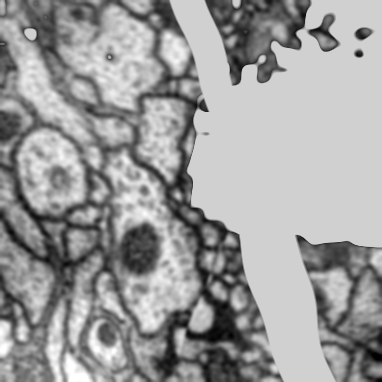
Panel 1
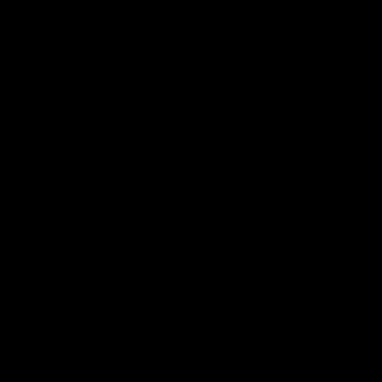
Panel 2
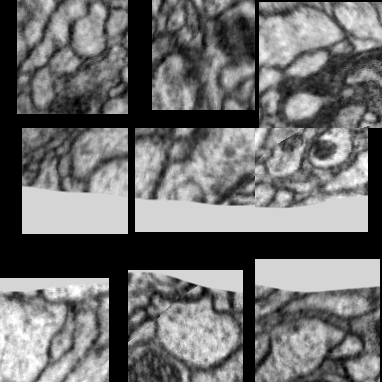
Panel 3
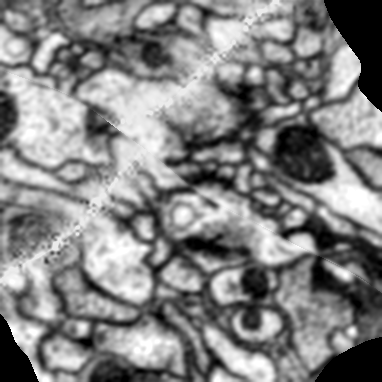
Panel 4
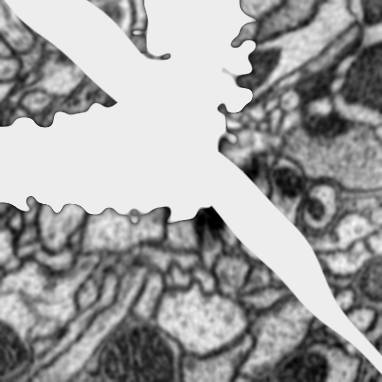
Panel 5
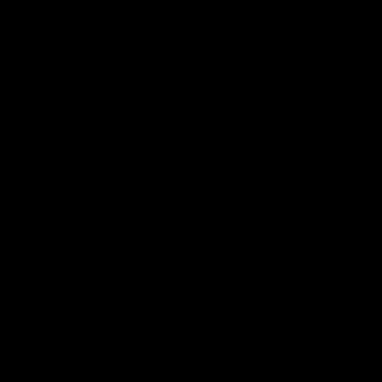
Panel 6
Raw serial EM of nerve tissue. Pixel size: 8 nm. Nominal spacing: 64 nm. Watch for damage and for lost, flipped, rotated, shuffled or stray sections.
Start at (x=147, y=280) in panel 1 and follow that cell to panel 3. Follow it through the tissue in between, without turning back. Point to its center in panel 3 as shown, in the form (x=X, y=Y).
(x=231, y=153)

